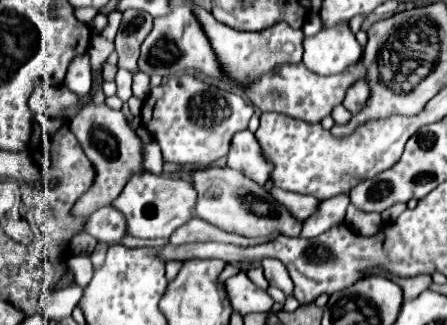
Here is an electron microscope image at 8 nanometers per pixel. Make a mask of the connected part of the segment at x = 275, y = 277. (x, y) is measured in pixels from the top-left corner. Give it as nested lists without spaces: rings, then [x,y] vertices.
[[[264,259],[264,261],[262,261],[262,267],[264,267],[264,277],[266,277],[266,281],[268,281],[272,287],[278,287],[278,289],[282,289],[286,295],[292,295],[294,283],[292,283],[286,267],[284,267],[278,259]]]

